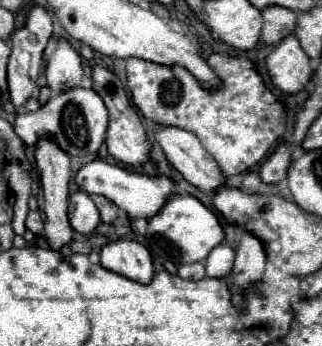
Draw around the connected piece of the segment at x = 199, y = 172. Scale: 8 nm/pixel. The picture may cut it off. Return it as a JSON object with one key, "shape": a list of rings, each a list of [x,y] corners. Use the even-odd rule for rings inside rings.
{"shape":[[[151,127],[157,143],[163,147],[171,165],[195,187],[215,193],[225,187],[225,177],[217,165],[217,161],[205,151],[201,141],[179,127]]]}

